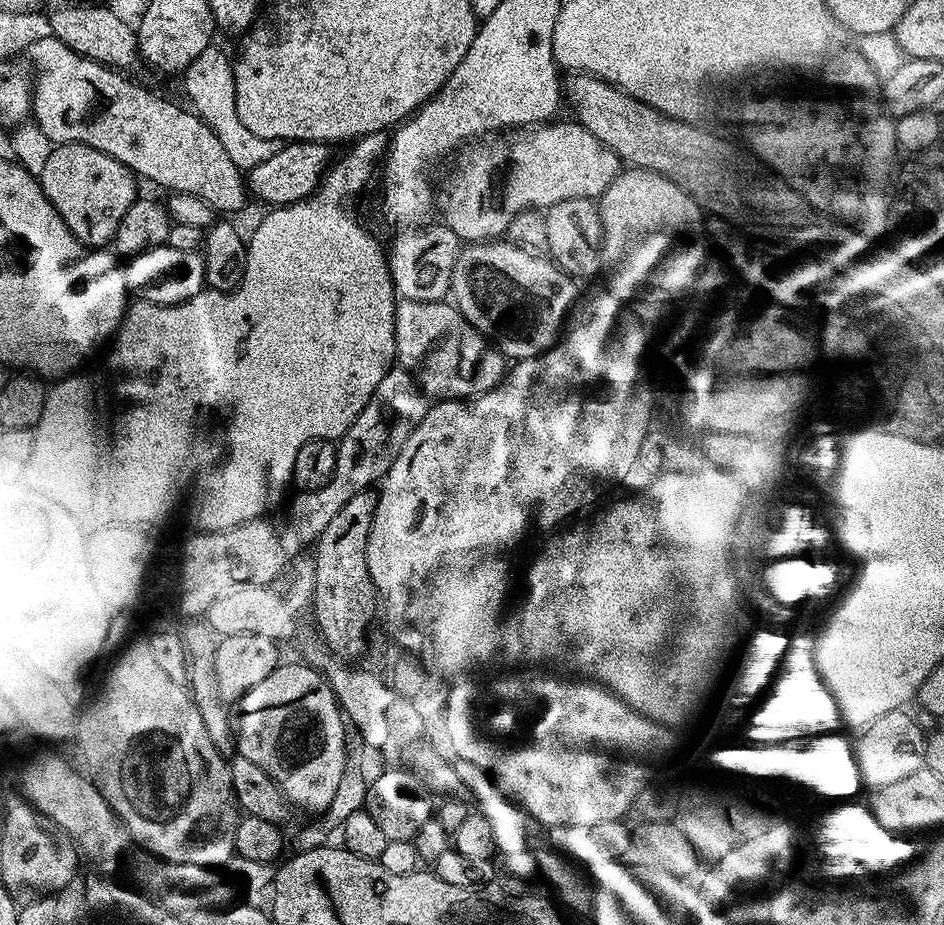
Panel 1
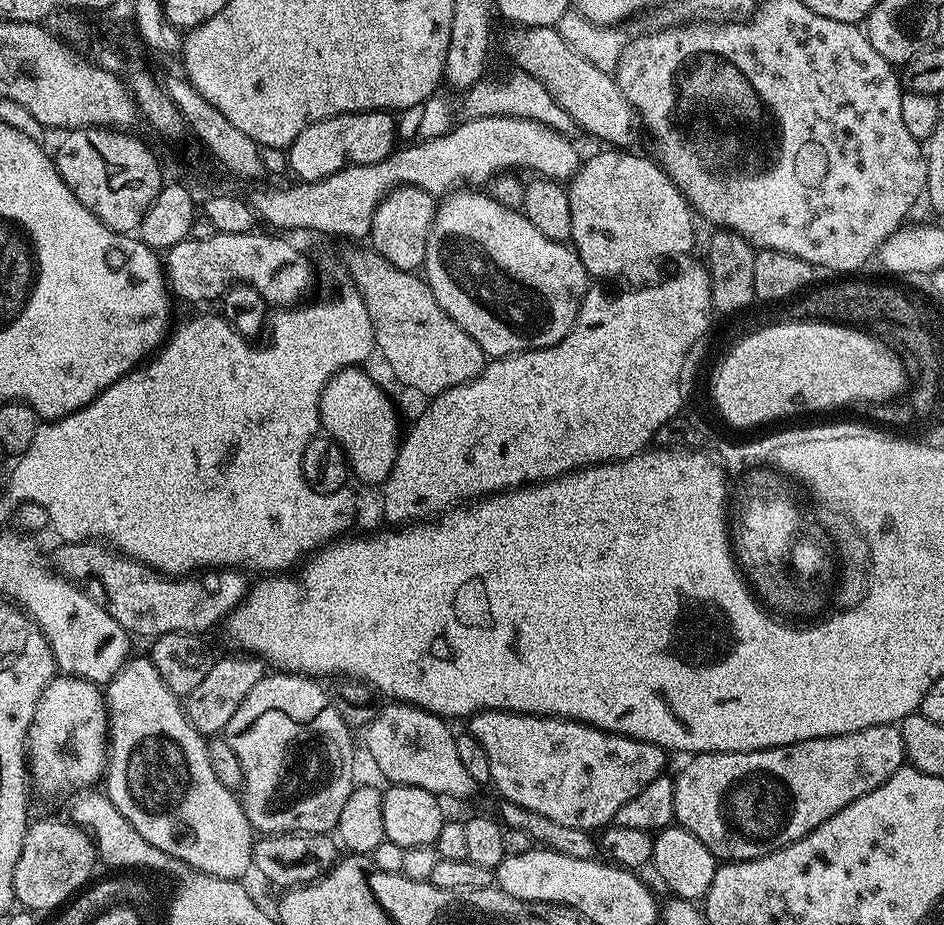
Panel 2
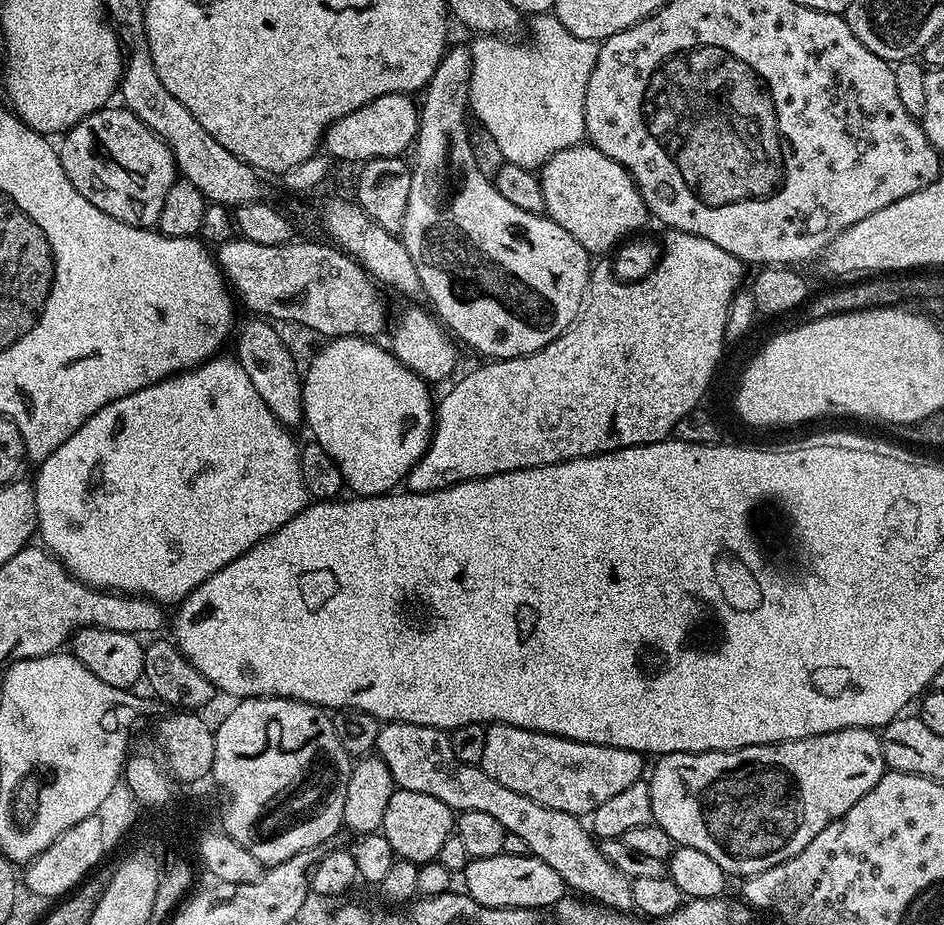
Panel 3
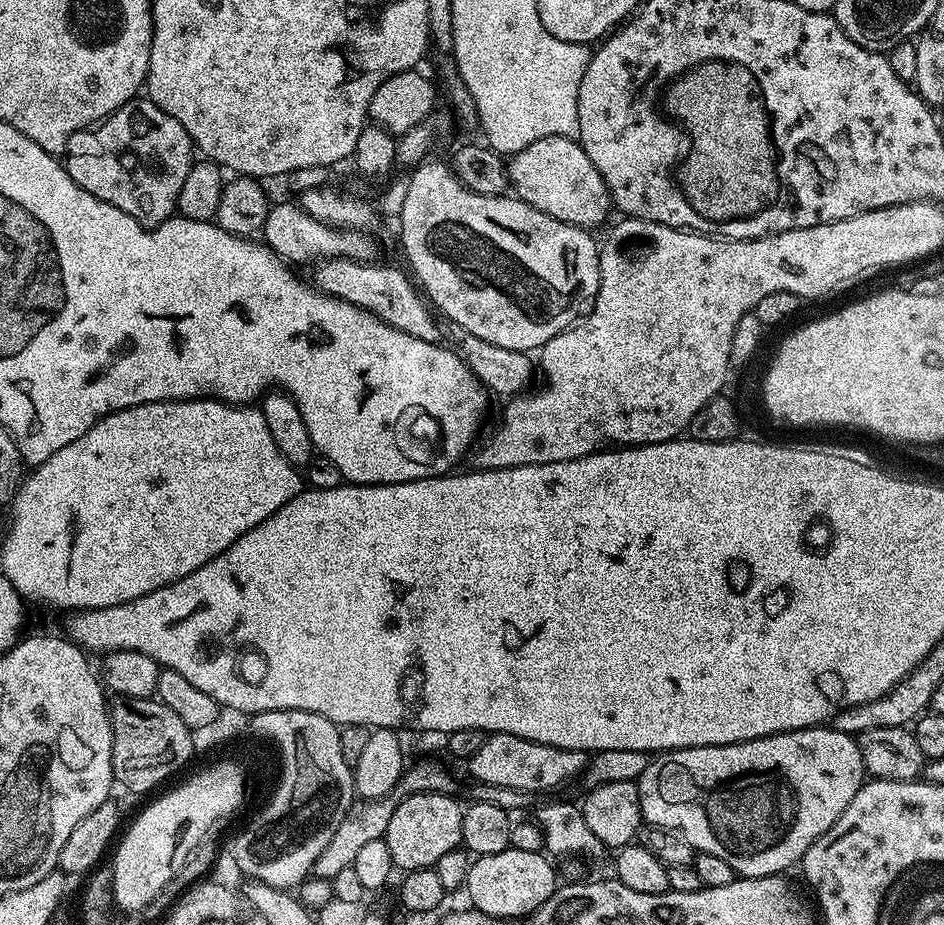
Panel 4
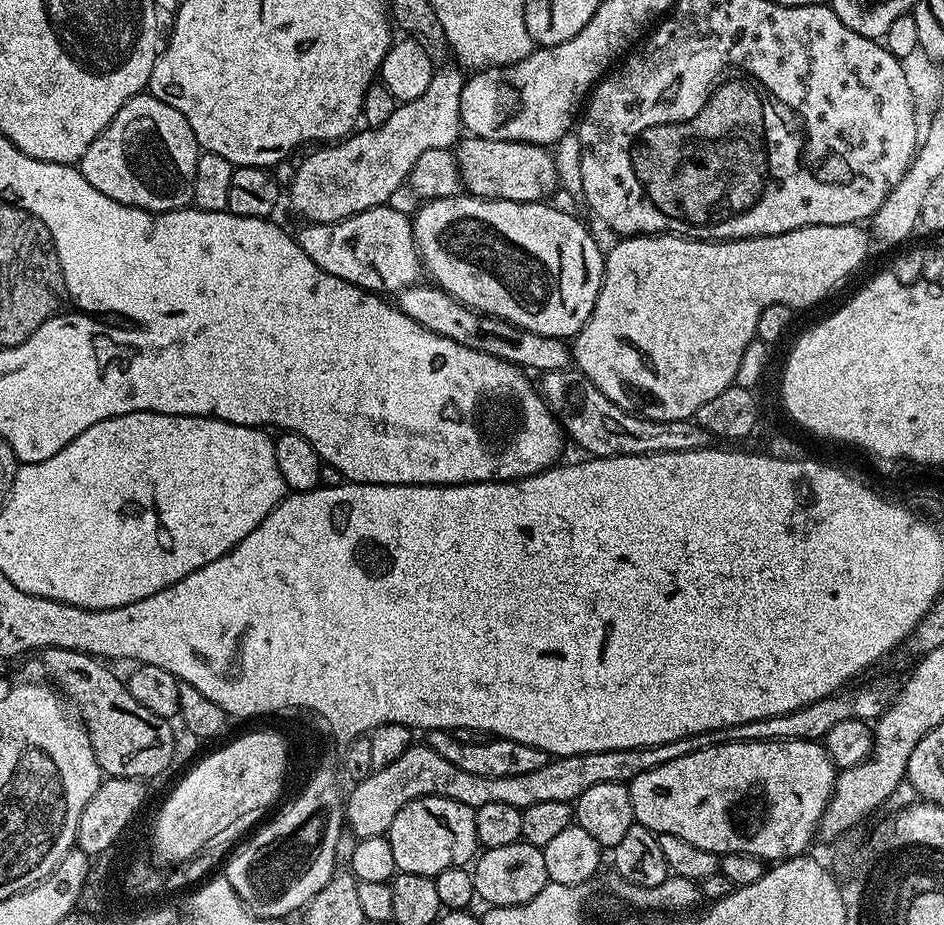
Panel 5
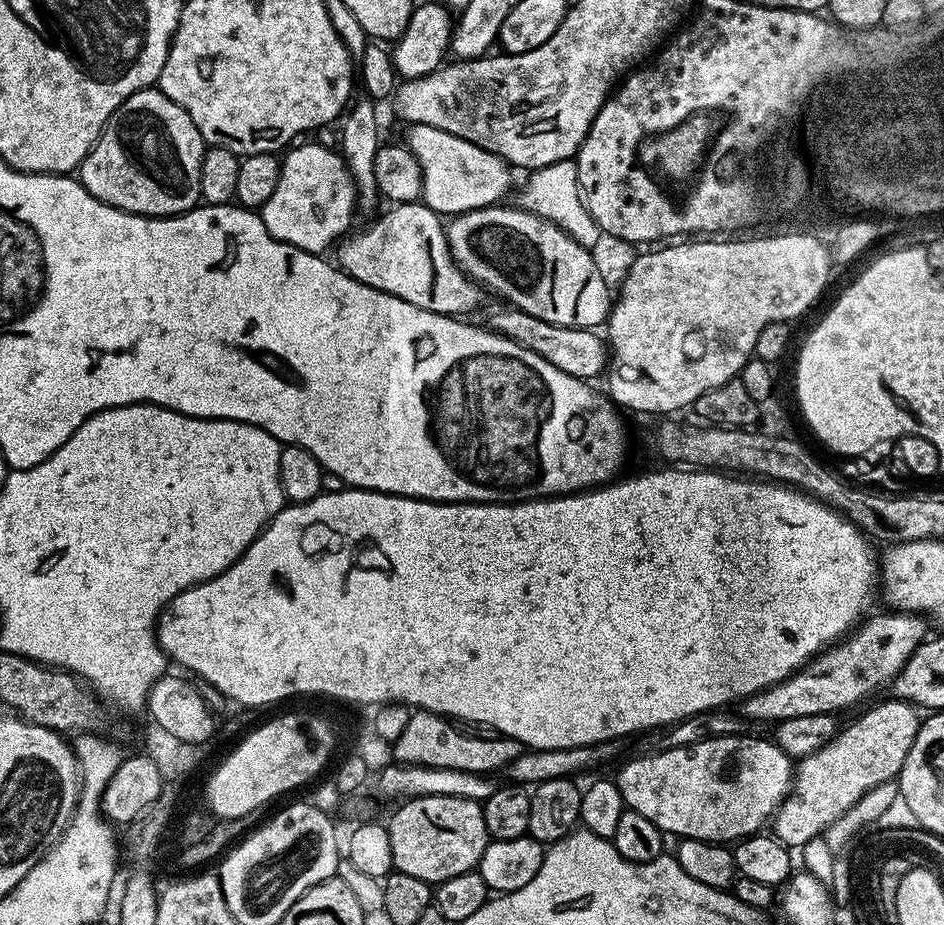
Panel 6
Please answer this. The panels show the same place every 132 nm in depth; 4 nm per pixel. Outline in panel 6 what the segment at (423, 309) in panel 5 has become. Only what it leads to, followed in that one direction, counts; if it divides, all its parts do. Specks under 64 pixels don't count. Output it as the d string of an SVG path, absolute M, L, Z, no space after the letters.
M490 304L483 309L483 327L518 342L518 346L526 346L526 350L534 350L534 354L542 354L542 358L546 358L550 366L558 366L558 370L565 374L589 382L595 381L595 376L599 372L601 375L607 369L610 349L599 331L591 328L554 326L554 322L542 322L542 318L534 318L534 314L526 314L511 305Z

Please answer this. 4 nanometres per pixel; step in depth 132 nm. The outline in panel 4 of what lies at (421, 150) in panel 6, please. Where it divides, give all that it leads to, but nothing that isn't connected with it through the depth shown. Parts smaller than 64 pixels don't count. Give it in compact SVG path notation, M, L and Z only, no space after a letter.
M571 136L538 138L538 142L530 142L530 146L520 152L511 153L506 167L515 199L525 200L534 206L534 210L550 214L550 218L558 218L585 230L596 230L607 218L608 211L613 211L612 193L594 162L586 158L586 150L579 139Z

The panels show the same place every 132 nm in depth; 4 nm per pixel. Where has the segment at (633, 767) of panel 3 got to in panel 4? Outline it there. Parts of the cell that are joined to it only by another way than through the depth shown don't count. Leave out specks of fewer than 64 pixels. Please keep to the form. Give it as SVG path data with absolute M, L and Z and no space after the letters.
M505 732L485 735L481 748L466 762L466 768L476 784L506 786L510 790L533 794L552 792L555 788L570 783L575 776L577 779L583 773L585 767L586 756L583 752L546 746L542 742L518 738Z

